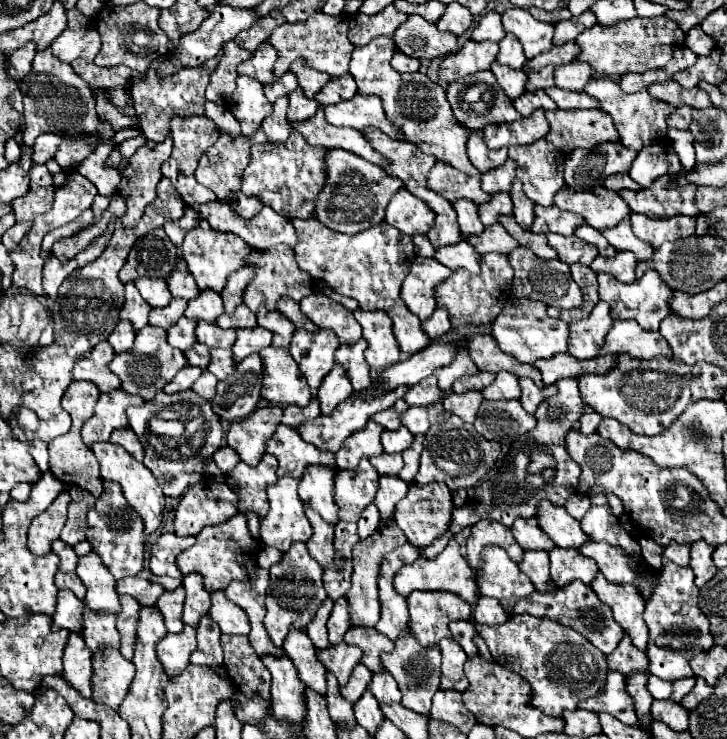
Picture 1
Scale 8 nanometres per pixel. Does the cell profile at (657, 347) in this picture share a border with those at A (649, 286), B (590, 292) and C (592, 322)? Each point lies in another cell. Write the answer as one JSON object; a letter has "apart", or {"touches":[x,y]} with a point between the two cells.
{"A":{"touches":[637,324]},"B":"apart","C":{"touches":[604,337]}}

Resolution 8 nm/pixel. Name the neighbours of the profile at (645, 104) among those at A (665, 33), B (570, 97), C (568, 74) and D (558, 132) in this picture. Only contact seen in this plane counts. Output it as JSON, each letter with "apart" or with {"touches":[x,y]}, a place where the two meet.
{"A":{"touches":[607,75]},"B":{"touches":[592,97]},"C":{"touches":[587,82]},"D":{"touches":[612,122]}}

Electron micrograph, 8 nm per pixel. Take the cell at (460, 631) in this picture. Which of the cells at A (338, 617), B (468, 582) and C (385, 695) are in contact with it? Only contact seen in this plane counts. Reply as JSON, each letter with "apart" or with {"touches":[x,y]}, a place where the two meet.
{"A":"apart","B":"apart","C":"apart"}

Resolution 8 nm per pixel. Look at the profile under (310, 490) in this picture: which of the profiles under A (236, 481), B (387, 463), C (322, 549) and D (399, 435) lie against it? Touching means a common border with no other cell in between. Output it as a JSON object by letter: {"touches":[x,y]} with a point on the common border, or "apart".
{"A":"apart","B":"apart","C":{"touches":[318,513]},"D":"apart"}

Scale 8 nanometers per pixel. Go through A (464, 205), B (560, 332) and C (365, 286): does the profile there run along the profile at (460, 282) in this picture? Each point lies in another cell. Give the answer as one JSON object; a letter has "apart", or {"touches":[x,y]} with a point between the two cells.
{"A":"apart","B":{"touches":[499,312]},"C":"apart"}

